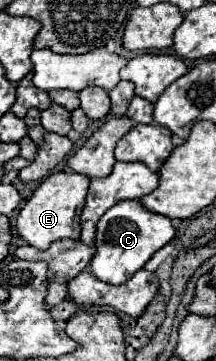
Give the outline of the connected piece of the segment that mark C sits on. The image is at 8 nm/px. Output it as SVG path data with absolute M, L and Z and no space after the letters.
M139 201L117 203L101 217L97 225L97 253L89 265L89 271L105 283L123 285L123 281L129 281L135 271L143 269L145 263L153 257L153 253L167 245L173 239L173 235L175 227L171 225L171 219L167 219L165 215L155 215L147 211Z

